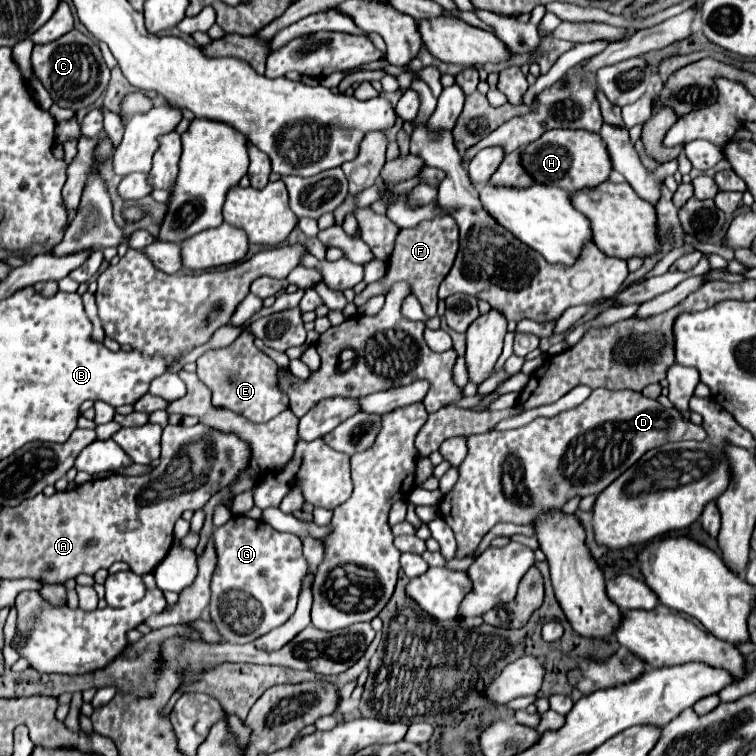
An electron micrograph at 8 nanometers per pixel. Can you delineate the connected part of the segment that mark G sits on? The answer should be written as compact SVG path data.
M232 516L224 526L216 528L212 538L218 562L210 584L210 618L220 636L232 644L246 644L284 624L296 610L300 580L308 572L300 552L300 538L244 516Z

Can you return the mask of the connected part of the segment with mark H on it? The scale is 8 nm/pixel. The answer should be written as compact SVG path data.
M548 130L544 136L522 148L522 164L530 176L540 184L552 184L566 192L592 188L608 180L612 172L610 154L606 144L596 132L588 130Z

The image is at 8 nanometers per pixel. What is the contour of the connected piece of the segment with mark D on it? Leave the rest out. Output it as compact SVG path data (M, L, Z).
M594 390L588 400L580 406L566 410L554 418L536 418L534 422L508 430L508 432L484 432L466 436L468 456L458 468L458 482L454 488L440 500L438 512L452 528L458 552L456 558L472 554L488 530L498 522L512 524L530 524L540 512L562 508L572 496L598 494L608 488L622 472L626 472L644 452L658 448L666 442L678 440L704 440L706 432L702 426L682 420L676 408L664 408L658 400L650 400L640 392L620 390Z

